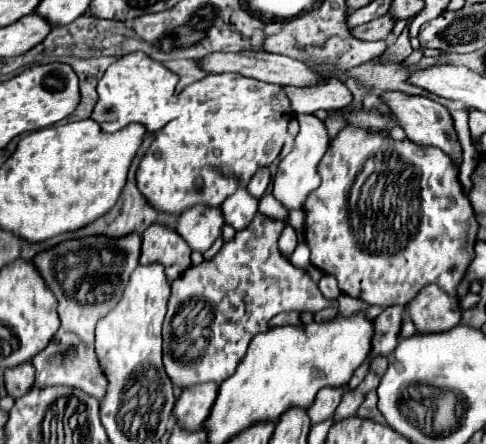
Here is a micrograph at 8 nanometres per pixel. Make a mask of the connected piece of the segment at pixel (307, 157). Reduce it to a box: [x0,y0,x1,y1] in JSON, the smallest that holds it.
[272,114,328,210]

